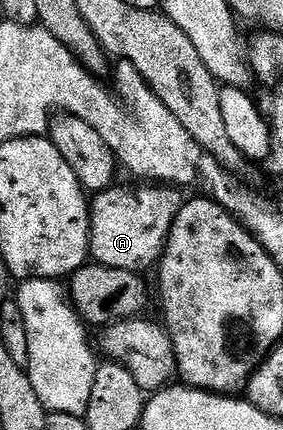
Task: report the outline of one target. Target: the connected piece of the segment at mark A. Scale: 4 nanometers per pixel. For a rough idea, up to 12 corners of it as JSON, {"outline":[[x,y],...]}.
{"outline":[[166,184],[89,199],[90,258],[157,267],[184,198]]}

